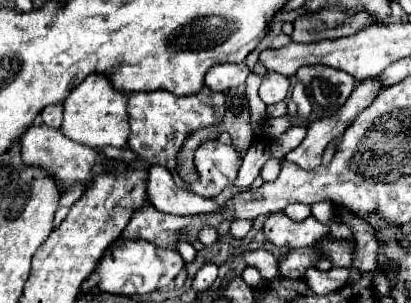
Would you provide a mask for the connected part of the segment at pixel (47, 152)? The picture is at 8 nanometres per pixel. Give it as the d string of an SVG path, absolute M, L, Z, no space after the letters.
M47 124L29 126L21 134L19 142L21 142L21 158L23 158L23 162L27 166L41 166L41 168L49 170L55 176L55 180L57 180L57 184L59 184L59 188L63 192L69 190L73 184L79 184L79 182L89 186L89 182L95 178L95 174L91 172L93 164L107 162L97 150L93 150L89 146L81 146L81 144L65 138L65 134L61 134L59 128L51 128Z

